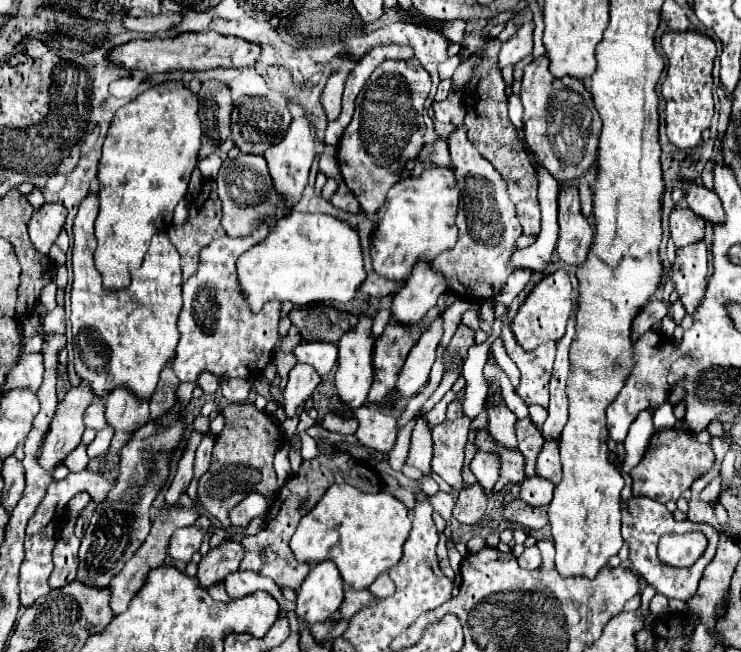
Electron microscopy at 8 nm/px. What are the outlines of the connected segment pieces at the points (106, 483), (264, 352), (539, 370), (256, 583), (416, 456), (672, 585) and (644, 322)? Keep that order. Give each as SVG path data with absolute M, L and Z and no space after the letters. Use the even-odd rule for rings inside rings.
M79 472L79 474L69 474L65 480L61 482L51 482L47 488L47 496L43 498L43 502L37 506L35 514L31 516L29 524L27 524L27 536L25 536L25 558L21 564L21 574L19 574L19 588L21 588L21 604L23 606L31 606L39 596L45 596L51 588L47 584L47 578L53 570L53 562L51 562L51 550L55 546L55 532L57 532L57 522L59 518L65 518L67 514L67 502L81 490L90 490L90 495L96 502L103 502L107 494L111 492L115 484L115 476L107 478L105 474L93 474L93 472Z
M265 222L259 230L241 240L223 236L201 250L197 272L183 282L183 308L177 322L181 340L173 362L175 374L181 382L193 382L201 370L209 370L219 378L249 378L261 372L273 358L281 304L269 302L259 314L253 314L241 298L235 272L235 260L239 254L261 242L273 224L275 222Z
M503 326L501 330L505 348L509 358L517 364L521 372L521 382L515 392L523 398L527 406L539 404L543 408L549 406L549 380L555 360L555 342L541 344L539 348L527 352L519 346L519 342L513 336L511 326Z
M231 572L227 578L225 578L225 588L227 588L227 594L231 598L239 598L239 596L247 596L251 592L257 592L257 590L267 590L271 592L275 599L278 601L278 604L281 610L295 612L295 602L286 600L281 593L280 588L277 588L277 584L273 584L273 580L269 578L263 578L255 572Z
M417 416L413 432L411 432L411 446L409 446L409 456L407 464L413 468L419 468L425 478L431 478L431 428L429 422L423 416Z
M629 498L629 500L621 500L621 514L623 514L623 540L629 544L629 562L633 566L633 570L643 576L643 580L647 584L651 584L659 594L667 596L667 598L679 598L679 600L687 600L695 594L697 584L701 580L701 574L705 570L705 566L711 562L711 558L715 556L715 548L717 548L717 540L719 540L719 532L709 526L709 524L697 524L697 522L677 522L673 518L673 514L661 506L655 500L649 498ZM667 532L703 532L707 538L707 550L703 552L703 556L691 566L691 568L675 568L669 564L663 564L657 558L657 542L659 542L659 534L667 534Z
M651 300L633 320L633 334L631 340L637 340L641 334L645 334L655 322L663 320L667 316L667 306L661 300Z

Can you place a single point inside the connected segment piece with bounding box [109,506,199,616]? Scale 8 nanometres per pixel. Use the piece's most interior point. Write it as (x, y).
(153, 552)

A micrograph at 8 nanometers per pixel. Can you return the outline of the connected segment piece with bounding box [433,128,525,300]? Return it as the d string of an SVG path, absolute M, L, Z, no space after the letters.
M457 128L449 136L449 150L451 166L461 188L461 208L457 214L459 240L451 250L435 258L433 270L445 276L449 292L457 296L473 296L475 300L481 300L483 296L497 296L513 272L525 270L511 266L511 258L517 252L517 238L523 234L521 224L515 216L515 206L509 200L505 180L475 150L465 128Z

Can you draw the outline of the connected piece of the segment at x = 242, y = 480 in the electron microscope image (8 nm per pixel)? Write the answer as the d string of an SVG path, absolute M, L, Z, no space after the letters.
M231 404L221 412L225 414L225 428L217 436L209 470L199 478L197 504L227 528L227 512L247 494L259 492L269 502L275 500L279 486L275 482L273 456L285 442L285 436L279 420L265 410L259 410L255 404Z

